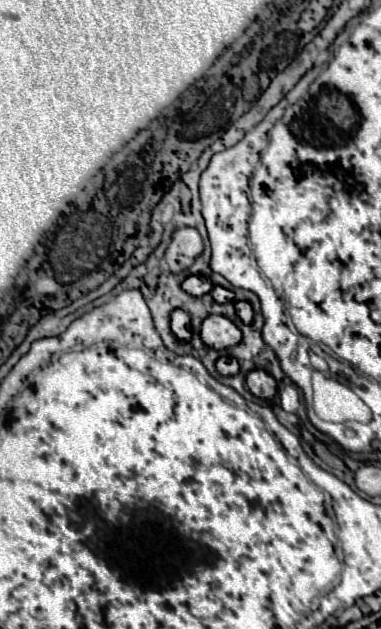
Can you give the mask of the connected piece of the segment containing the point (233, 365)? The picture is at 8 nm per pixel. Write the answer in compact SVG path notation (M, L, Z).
M222 355L216 361L216 369L220 375L236 375L238 373L238 361L230 355Z

